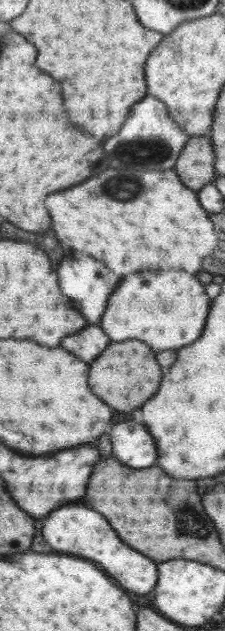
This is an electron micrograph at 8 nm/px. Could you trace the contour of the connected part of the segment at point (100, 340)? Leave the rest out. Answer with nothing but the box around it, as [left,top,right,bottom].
[60,325,110,363]

